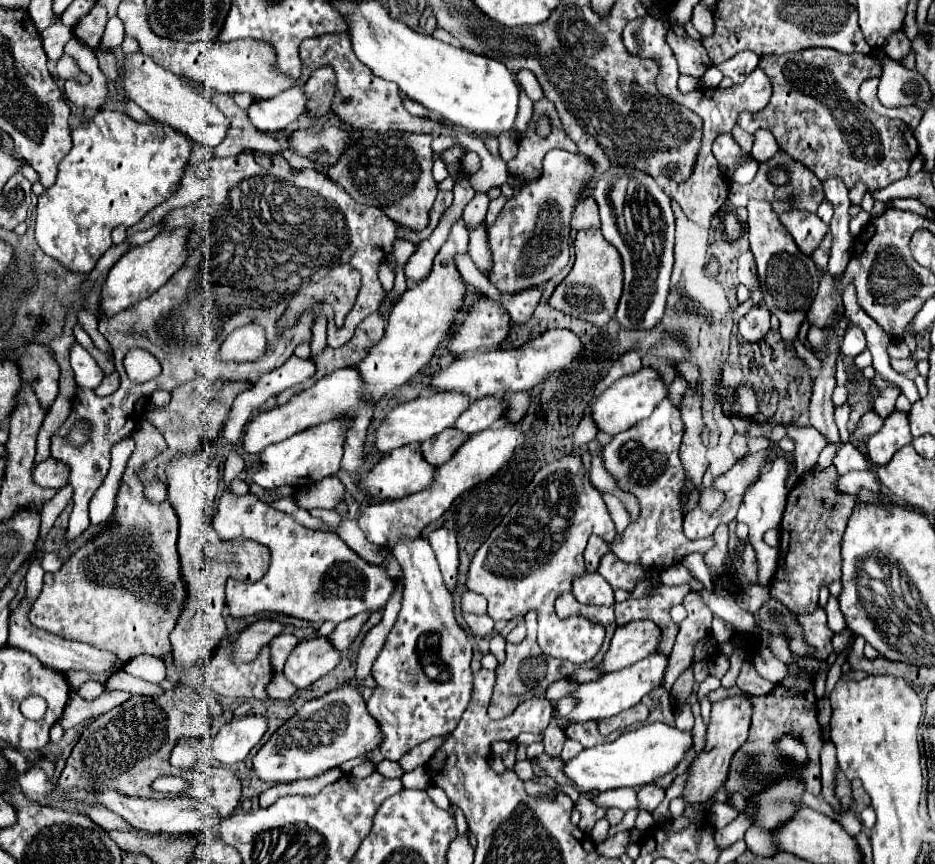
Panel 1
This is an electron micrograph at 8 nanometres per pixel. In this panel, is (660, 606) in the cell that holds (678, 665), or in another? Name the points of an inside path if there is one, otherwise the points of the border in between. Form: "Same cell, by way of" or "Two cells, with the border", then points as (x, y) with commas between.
Two cells, with the border (670, 655), (675, 643), (675, 638), (677, 637), (679, 631), (679, 624)

